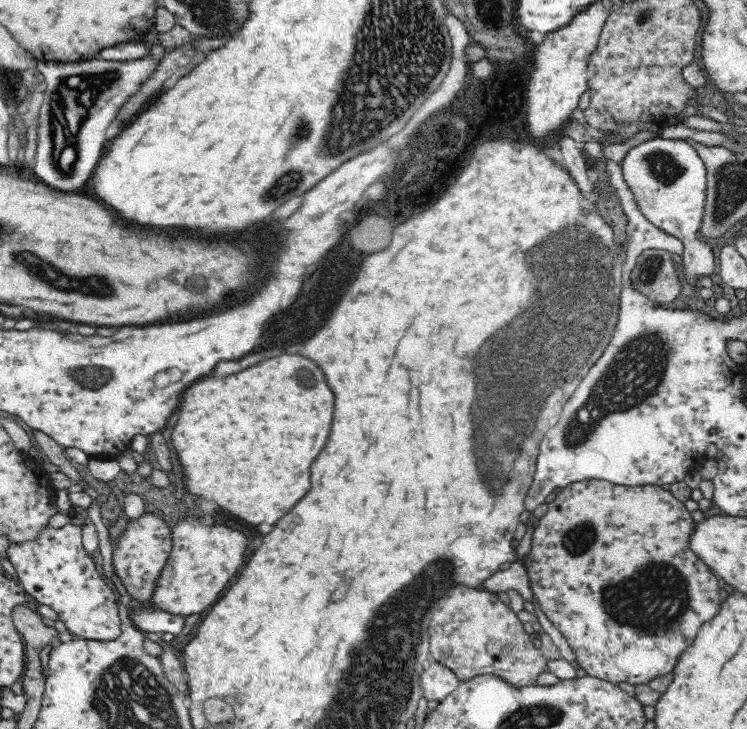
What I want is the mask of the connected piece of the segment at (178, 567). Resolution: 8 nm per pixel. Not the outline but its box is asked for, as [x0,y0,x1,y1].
[146,516,248,614]

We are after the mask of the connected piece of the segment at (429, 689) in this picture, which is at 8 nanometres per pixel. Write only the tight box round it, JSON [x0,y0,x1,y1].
[420,661,461,702]

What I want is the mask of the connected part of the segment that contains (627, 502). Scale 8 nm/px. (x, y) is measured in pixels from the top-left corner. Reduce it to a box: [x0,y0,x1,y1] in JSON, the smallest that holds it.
[521,480,720,684]

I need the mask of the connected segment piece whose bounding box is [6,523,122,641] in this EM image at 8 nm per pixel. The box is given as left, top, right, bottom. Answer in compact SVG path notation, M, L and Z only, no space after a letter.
M68 523L63 528L52 528L50 525L41 533L40 538L36 540L26 540L26 542L10 542L6 554L8 559L16 568L16 574L20 584L25 591L33 596L37 602L47 604L55 610L59 619L64 622L70 633L75 638L86 640L116 640L120 636L120 617L118 617L118 605L116 604L116 592L106 583L106 578L100 577L96 571L96 562L92 559L86 550L84 550L82 530L80 525Z

